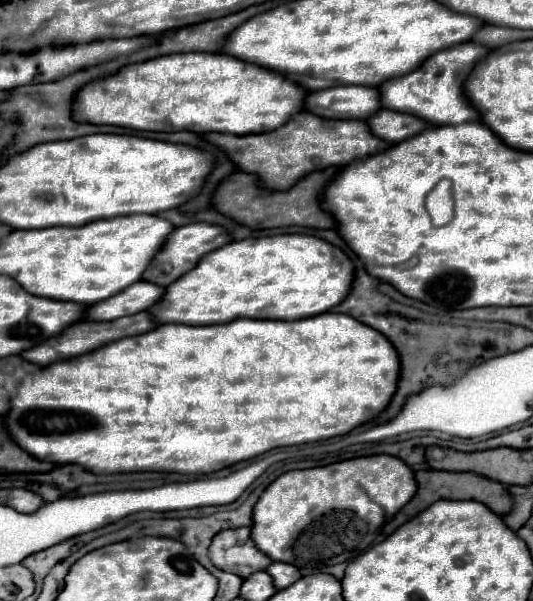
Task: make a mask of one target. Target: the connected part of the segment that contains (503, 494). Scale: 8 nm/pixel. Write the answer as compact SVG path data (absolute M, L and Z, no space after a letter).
M420 470L416 472L416 482L418 482L418 492L416 496L382 528L388 530L388 536L402 524L408 522L410 518L414 518L418 512L426 510L430 504L434 504L436 500L478 500L486 506L490 506L498 516L504 516L506 512L510 512L512 508L512 500L508 494L508 486L500 484L496 480L472 474L472 472L438 472L438 470Z

